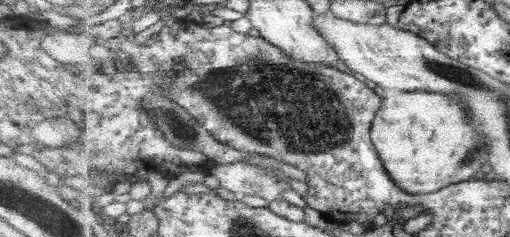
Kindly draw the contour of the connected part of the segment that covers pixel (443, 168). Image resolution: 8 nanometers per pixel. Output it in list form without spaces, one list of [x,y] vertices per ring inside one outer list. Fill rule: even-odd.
[[[387,92],[373,121],[371,138],[397,186],[416,195],[472,180],[491,155],[464,102],[457,95],[440,92]]]

